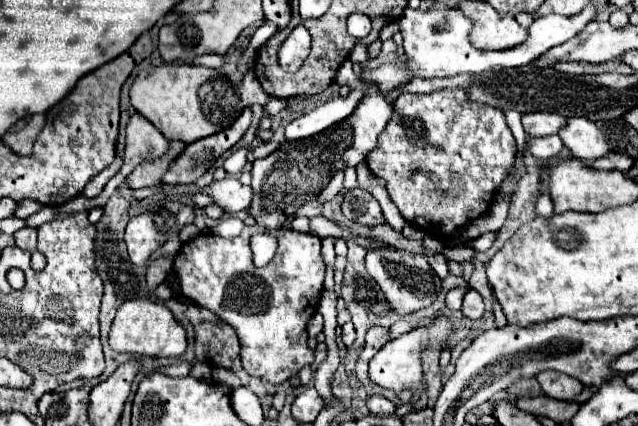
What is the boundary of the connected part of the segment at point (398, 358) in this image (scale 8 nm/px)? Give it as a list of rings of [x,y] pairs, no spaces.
[[[439,318],[433,326],[429,328],[417,328],[411,330],[391,342],[387,342],[375,356],[373,360],[369,360],[369,378],[373,384],[381,386],[381,388],[389,388],[395,394],[409,390],[413,396],[421,396],[423,392],[423,370],[421,370],[421,352],[425,348],[437,348],[439,344],[449,340],[451,328],[455,326],[455,322],[451,318]]]

